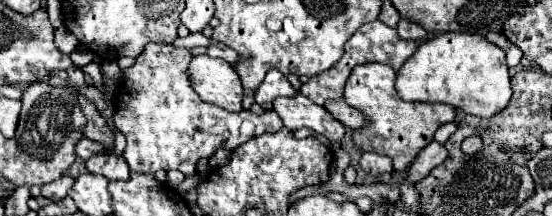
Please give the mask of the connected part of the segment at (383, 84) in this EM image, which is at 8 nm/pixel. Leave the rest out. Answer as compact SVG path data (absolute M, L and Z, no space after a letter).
M366 63L356 66L346 82L344 100L358 108L364 118L366 126L358 132L352 132L354 144L364 152L376 152L390 156L394 162L394 170L402 172L410 166L416 154L432 142L434 132L456 118L456 110L448 104L424 104L424 102L406 102L398 98L394 90L396 70L387 64Z

